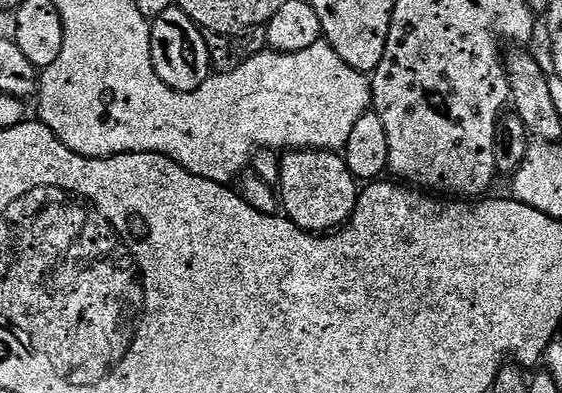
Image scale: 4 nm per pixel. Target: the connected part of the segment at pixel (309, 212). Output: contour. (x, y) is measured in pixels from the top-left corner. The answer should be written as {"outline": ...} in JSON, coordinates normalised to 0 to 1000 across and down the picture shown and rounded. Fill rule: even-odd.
{"outline":[[[578,379],[512,382],[502,392],[500,455],[495,466],[493,491],[505,545],[525,573],[539,585],[566,595],[582,593],[616,570],[632,534],[639,504],[639,463],[626,438],[619,433],[617,410],[609,392]]]}

